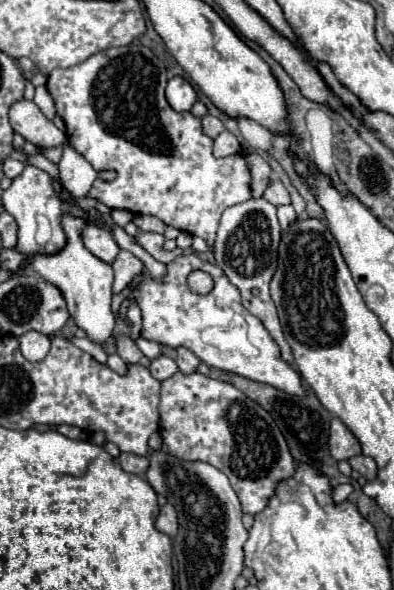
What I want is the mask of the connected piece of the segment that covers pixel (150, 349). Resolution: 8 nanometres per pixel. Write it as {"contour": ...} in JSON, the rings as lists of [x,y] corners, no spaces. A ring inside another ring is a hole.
{"contour":[[[139,338],[139,340],[137,340],[137,346],[139,346],[139,350],[141,350],[149,360],[159,358],[159,354],[161,354],[159,344],[155,344],[155,342],[147,342],[145,338]]]}

